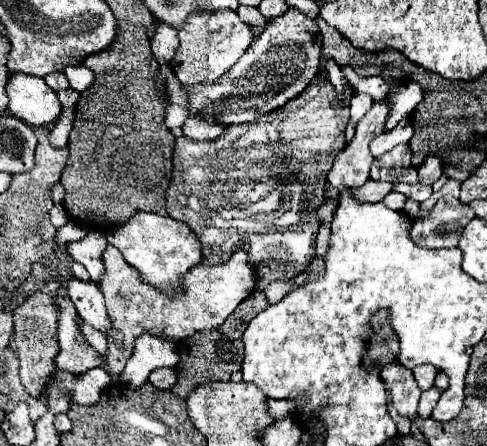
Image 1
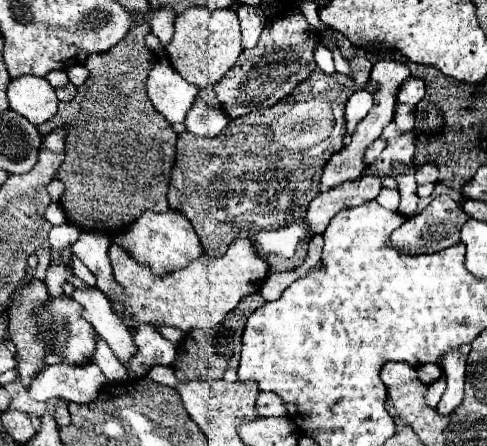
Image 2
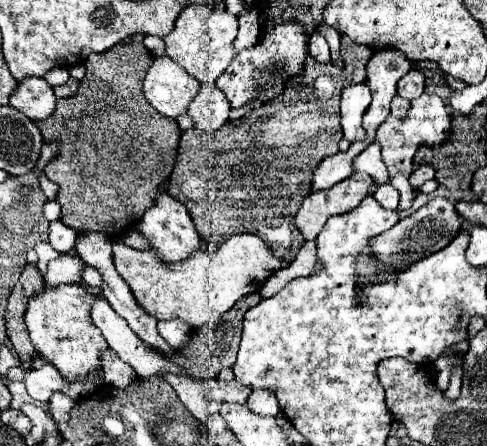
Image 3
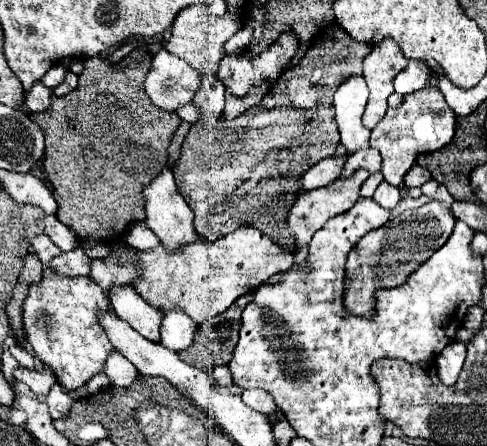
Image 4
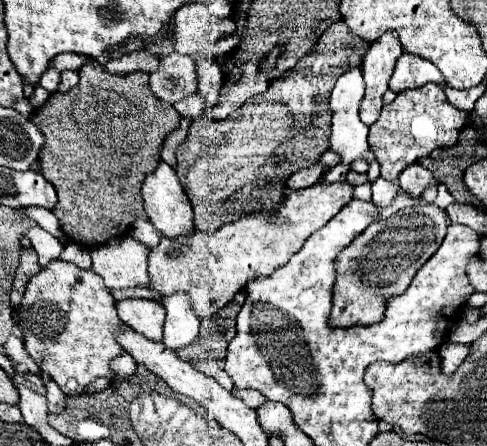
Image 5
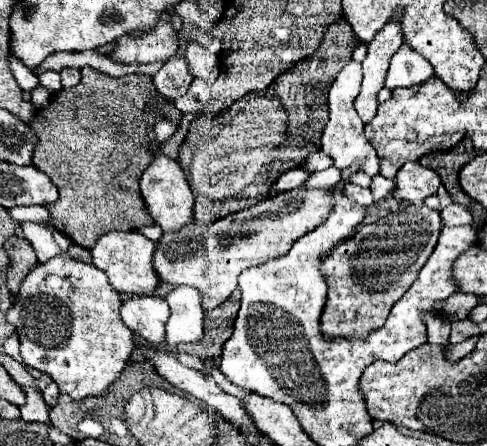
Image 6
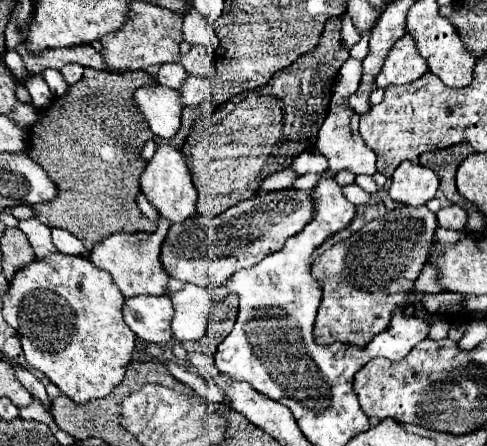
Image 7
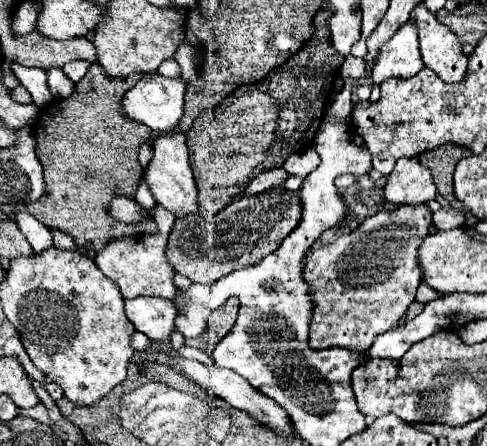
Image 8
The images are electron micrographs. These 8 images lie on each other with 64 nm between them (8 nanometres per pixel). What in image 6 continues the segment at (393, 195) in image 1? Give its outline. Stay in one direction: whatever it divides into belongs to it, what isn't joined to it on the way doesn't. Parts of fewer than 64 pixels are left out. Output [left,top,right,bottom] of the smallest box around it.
[370,174,394,200]

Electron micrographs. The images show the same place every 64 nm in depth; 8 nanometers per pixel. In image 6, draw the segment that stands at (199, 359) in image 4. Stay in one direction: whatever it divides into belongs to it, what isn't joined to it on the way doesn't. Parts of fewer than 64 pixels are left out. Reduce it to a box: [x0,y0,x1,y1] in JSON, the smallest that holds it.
[178,292,240,358]

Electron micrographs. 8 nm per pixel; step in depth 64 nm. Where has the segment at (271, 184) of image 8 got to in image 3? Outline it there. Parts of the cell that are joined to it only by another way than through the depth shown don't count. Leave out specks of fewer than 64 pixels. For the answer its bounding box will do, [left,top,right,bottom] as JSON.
[312,144,368,190]

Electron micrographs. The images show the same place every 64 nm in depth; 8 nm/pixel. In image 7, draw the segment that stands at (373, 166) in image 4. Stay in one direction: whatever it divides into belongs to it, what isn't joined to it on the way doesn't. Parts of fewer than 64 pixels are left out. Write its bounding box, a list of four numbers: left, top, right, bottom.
[292,174,318,190]

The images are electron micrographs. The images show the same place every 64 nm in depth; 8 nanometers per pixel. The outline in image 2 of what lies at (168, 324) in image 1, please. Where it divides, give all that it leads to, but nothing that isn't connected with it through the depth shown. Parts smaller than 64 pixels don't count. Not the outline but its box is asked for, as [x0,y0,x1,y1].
[108,238,268,332]

